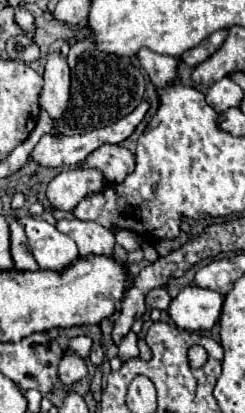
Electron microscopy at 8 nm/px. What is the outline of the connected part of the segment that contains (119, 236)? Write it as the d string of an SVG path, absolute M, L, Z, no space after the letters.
M119 230L115 233L116 243L122 246L127 252L132 252L138 249L137 234L129 230Z

